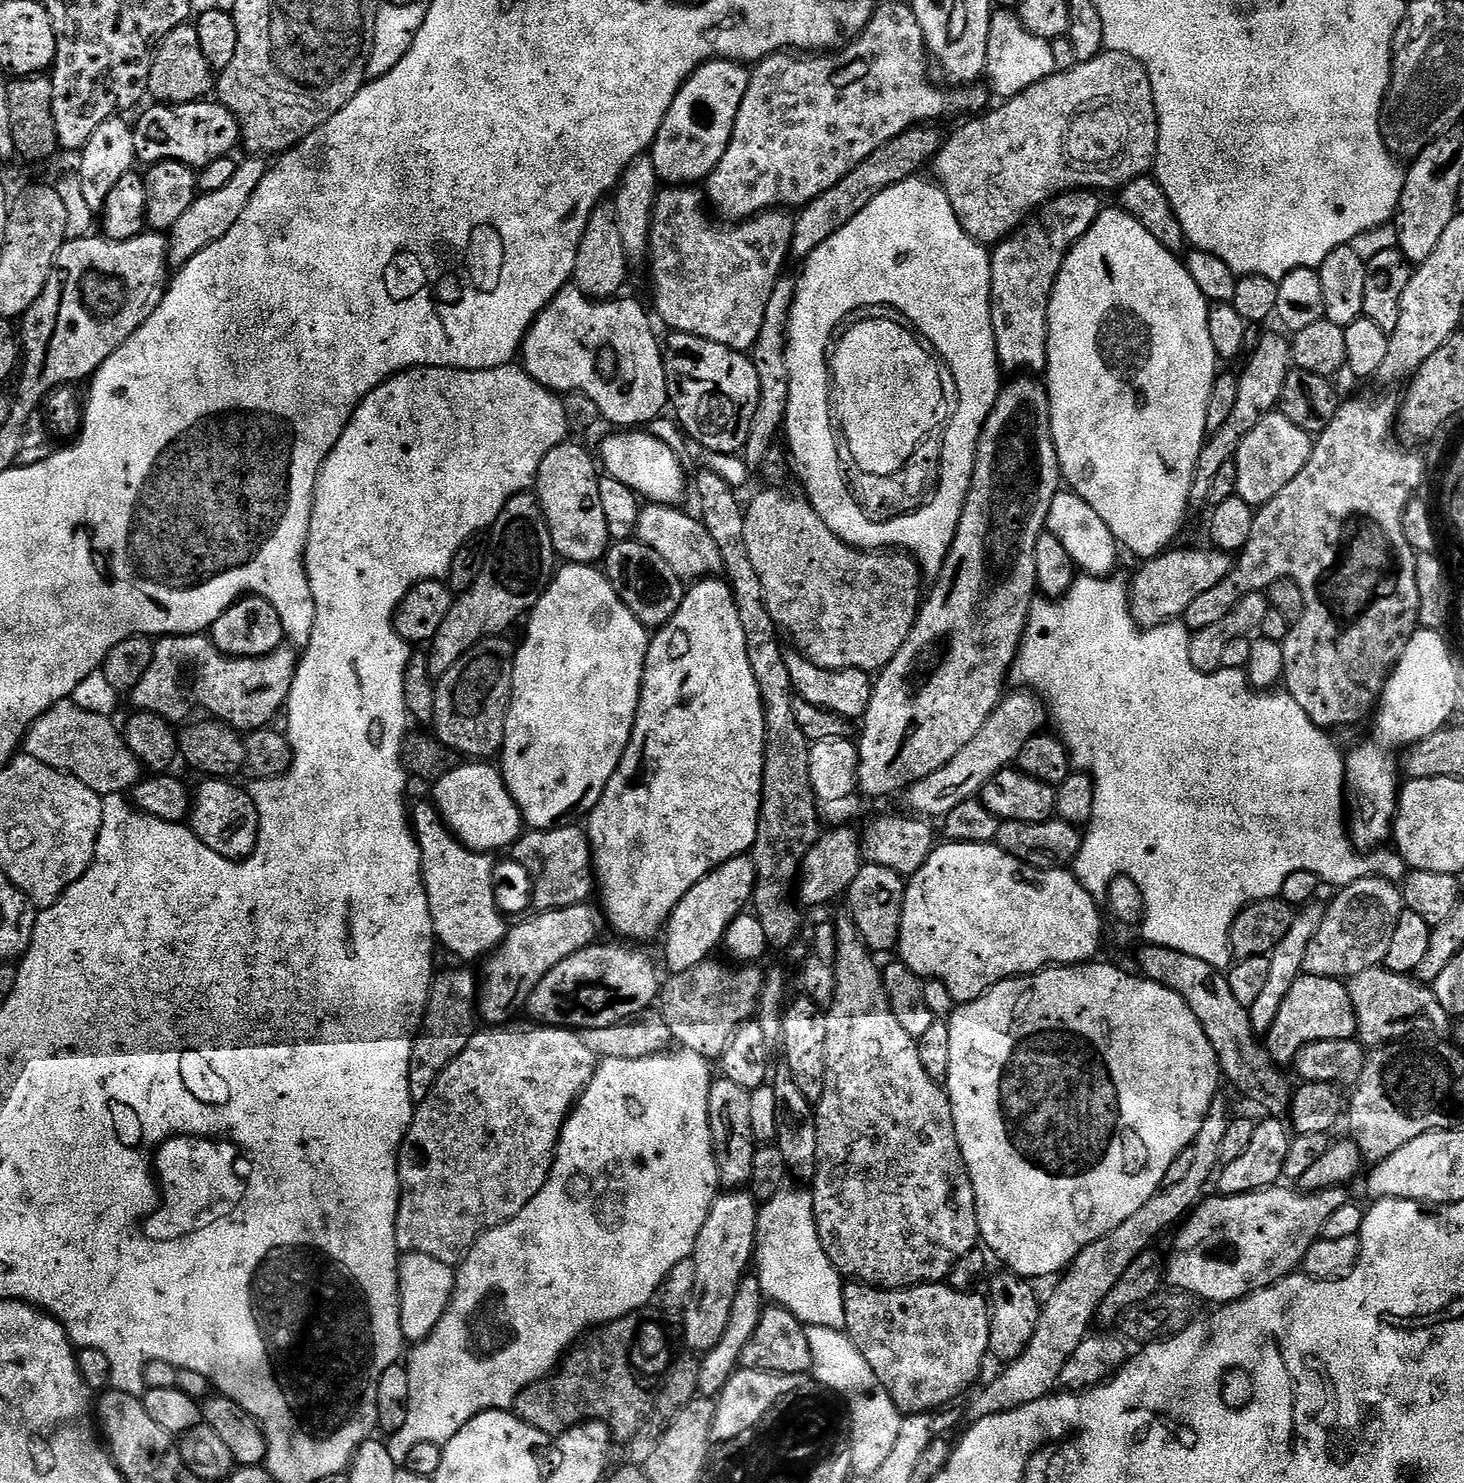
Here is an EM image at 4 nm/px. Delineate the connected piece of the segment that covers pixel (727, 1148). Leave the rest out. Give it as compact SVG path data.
M723 1078L713 1079L708 1103L710 1138L720 1179L719 1187L724 1190L740 1190L749 1183L754 1156L758 1147L754 1130L750 1130L750 1098L748 1092L735 1082Z

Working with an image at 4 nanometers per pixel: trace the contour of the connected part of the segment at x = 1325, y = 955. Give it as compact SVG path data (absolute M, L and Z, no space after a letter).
M1374 875L1339 889L1333 896L1332 905L1329 903L1324 909L1318 934L1306 946L1303 975L1343 981L1362 974L1362 970L1381 967L1398 918L1406 910L1403 891L1393 881Z

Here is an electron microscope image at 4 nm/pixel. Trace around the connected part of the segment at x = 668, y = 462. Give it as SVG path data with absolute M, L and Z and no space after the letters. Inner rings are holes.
M616 430L613 432L616 433L606 437L600 444L598 460L603 471L609 476L618 478L618 482L626 482L626 486L630 486L630 490L634 490L636 495L645 501L669 506L679 505L680 499L684 496L684 468L680 465L679 458L676 457L677 449L664 440L659 440L648 430Z

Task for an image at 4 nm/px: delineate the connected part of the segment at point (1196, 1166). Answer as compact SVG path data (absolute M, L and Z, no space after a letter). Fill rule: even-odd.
M1217 1098L1202 1122L1202 1130L1198 1130L1192 1143L1196 1153L1189 1172L1175 1186L1157 1192L1154 1198L1150 1198L1150 1202L1146 1202L1146 1206L1142 1206L1142 1210L1138 1210L1138 1214L1134 1214L1134 1218L1126 1218L1122 1226L1114 1226L1110 1234L1098 1238L1098 1242L1090 1242L1086 1250L1073 1258L1063 1275L1055 1281L1056 1289L1049 1294L1048 1300L1046 1296L1043 1301L1038 1326L1034 1330L1030 1346L1026 1346L1026 1350L1017 1360L1001 1367L1004 1369L969 1402L969 1421L975 1422L987 1416L1021 1408L1024 1404L1038 1402L1042 1397L1051 1396L1057 1391L1062 1366L1070 1362L1074 1350L1078 1350L1078 1346L1093 1331L1092 1319L1097 1319L1106 1294L1114 1290L1114 1286L1120 1281L1122 1274L1126 1274L1134 1258L1149 1251L1155 1245L1152 1243L1171 1224L1179 1225L1191 1213L1205 1195L1204 1187L1213 1183L1221 1167L1222 1138L1226 1134L1229 1119L1227 1102L1224 1098Z

